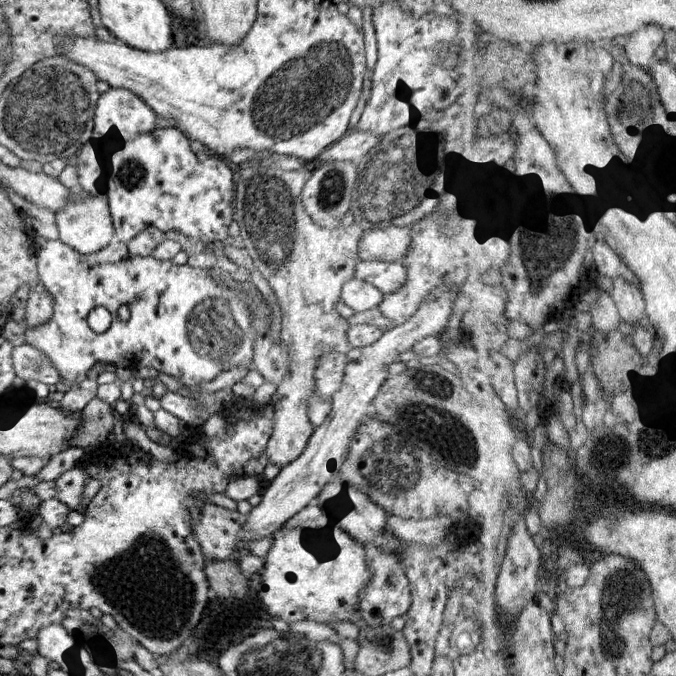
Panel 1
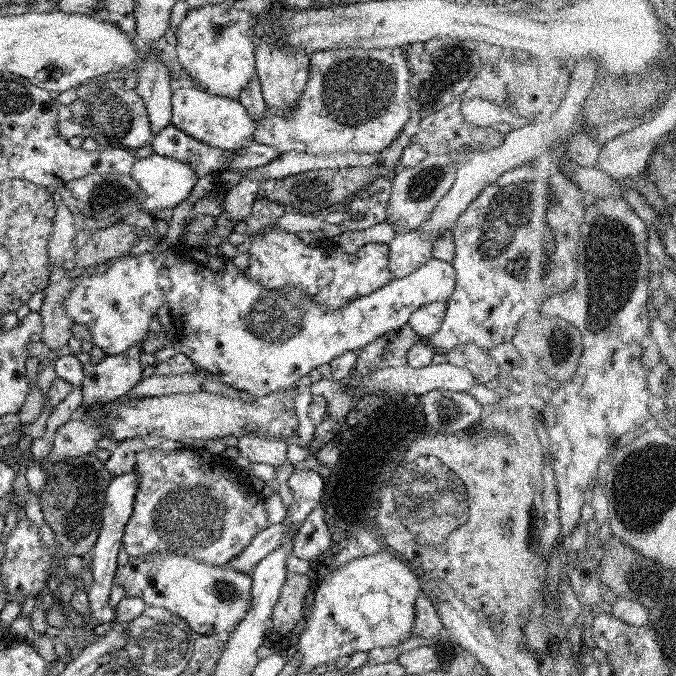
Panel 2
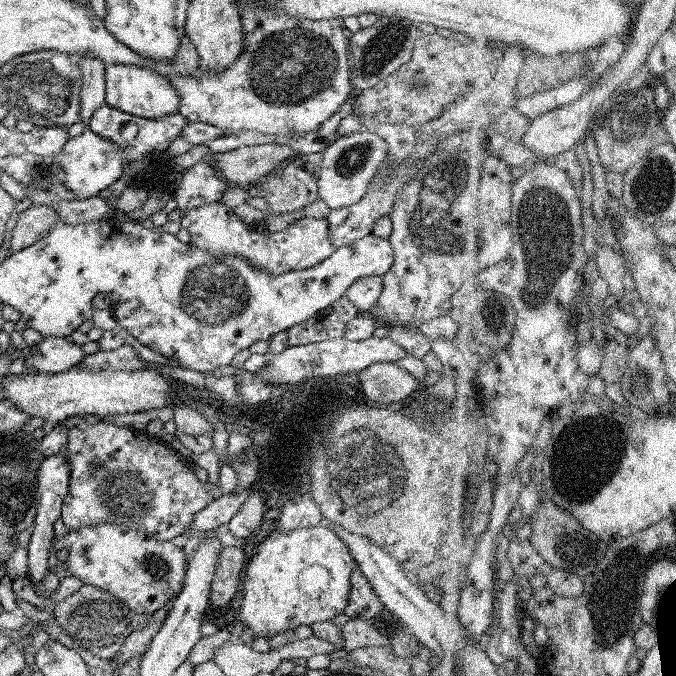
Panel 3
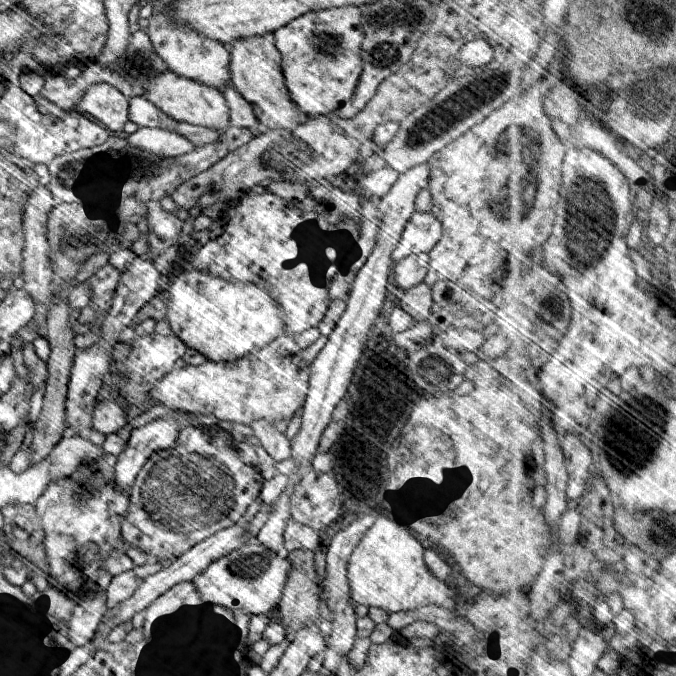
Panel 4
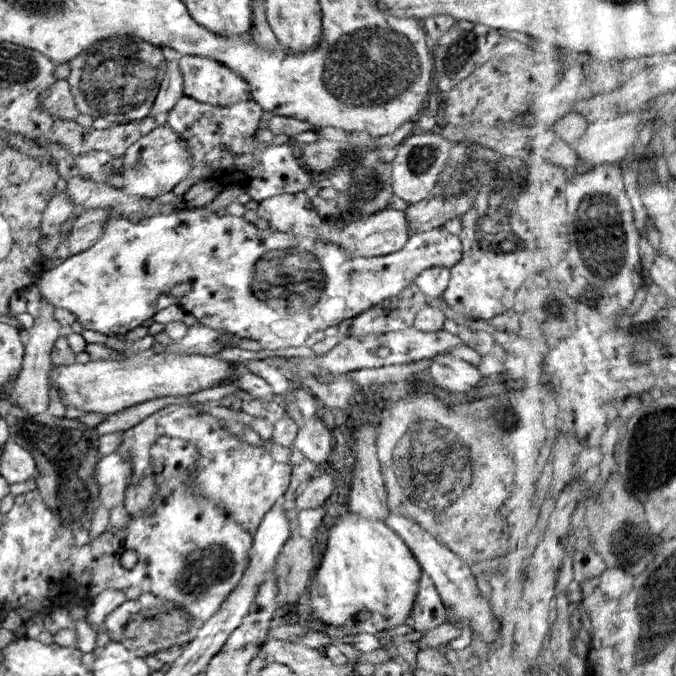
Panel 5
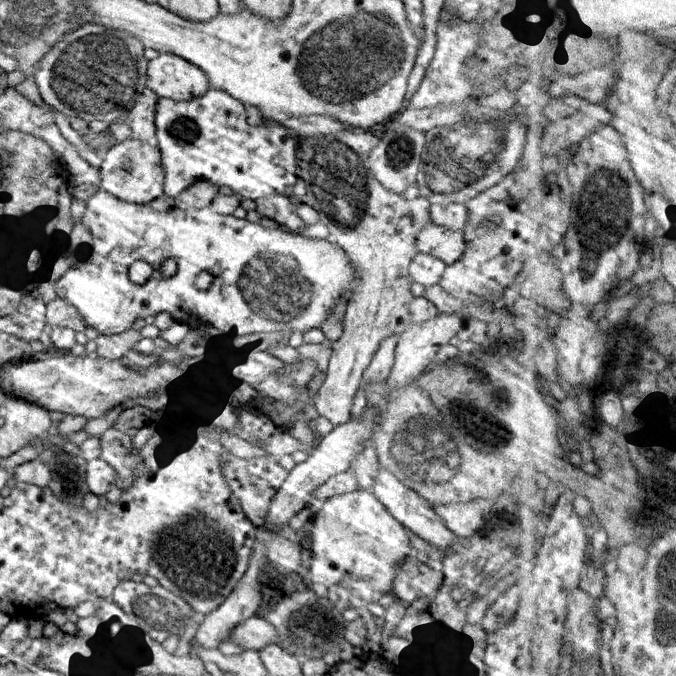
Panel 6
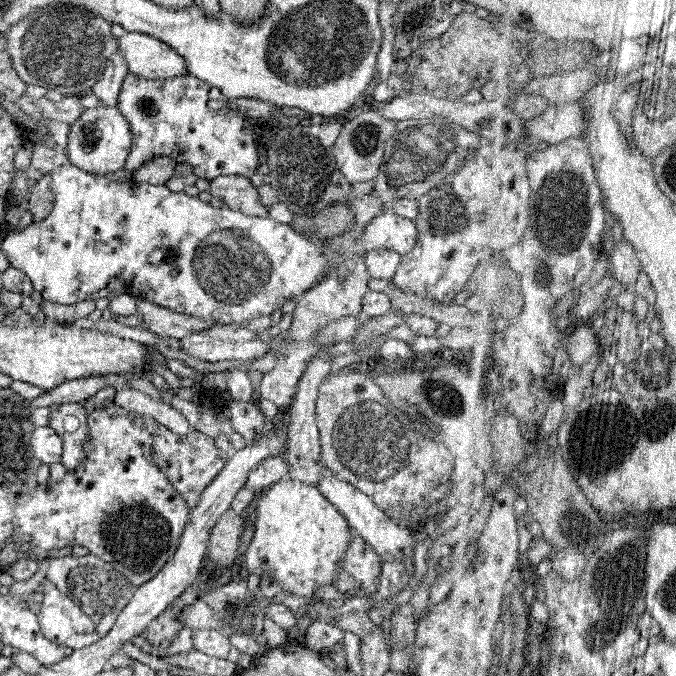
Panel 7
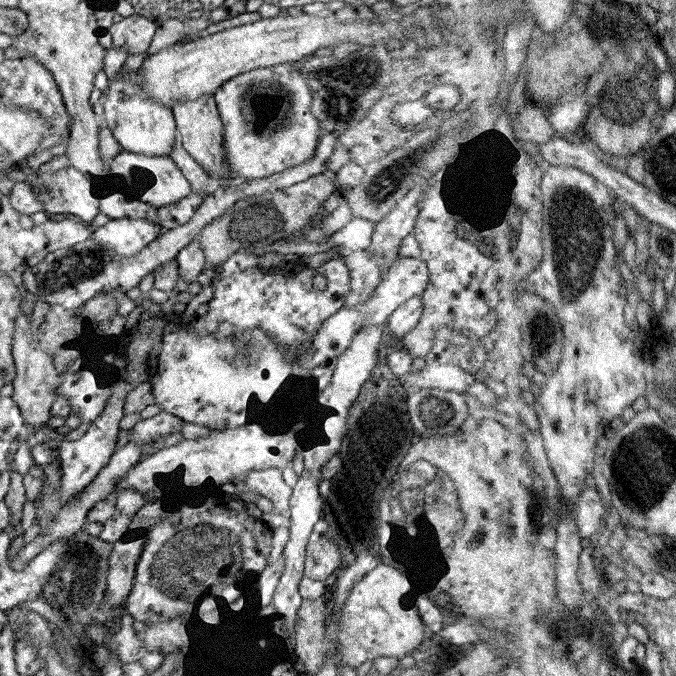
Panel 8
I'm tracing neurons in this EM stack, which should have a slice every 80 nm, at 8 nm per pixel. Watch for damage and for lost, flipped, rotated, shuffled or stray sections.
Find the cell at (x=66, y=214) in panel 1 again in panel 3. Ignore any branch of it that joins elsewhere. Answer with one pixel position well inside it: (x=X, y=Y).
(x=92, y=164)

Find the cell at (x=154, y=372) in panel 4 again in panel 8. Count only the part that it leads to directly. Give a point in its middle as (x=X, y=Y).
(x=152, y=431)

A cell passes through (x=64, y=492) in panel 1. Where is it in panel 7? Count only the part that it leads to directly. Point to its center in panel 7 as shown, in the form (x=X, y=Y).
(x=70, y=420)

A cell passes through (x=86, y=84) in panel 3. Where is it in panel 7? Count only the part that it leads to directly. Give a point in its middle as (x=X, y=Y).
(x=107, y=88)

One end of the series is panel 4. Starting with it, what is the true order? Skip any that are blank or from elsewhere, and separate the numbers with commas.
4, 8, 2, 3, 5, 7, 6, 1

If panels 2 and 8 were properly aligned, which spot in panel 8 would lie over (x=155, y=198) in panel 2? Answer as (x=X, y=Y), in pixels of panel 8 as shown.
(x=113, y=265)

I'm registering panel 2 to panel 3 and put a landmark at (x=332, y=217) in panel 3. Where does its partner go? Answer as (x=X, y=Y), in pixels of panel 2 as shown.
(x=397, y=242)

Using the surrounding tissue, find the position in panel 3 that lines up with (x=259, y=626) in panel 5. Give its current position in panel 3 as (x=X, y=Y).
(x=189, y=626)

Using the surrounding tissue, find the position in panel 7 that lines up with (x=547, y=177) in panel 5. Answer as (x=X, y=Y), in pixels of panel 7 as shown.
(x=508, y=154)

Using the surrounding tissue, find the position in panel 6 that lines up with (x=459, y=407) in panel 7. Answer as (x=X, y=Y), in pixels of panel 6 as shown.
(x=514, y=409)

